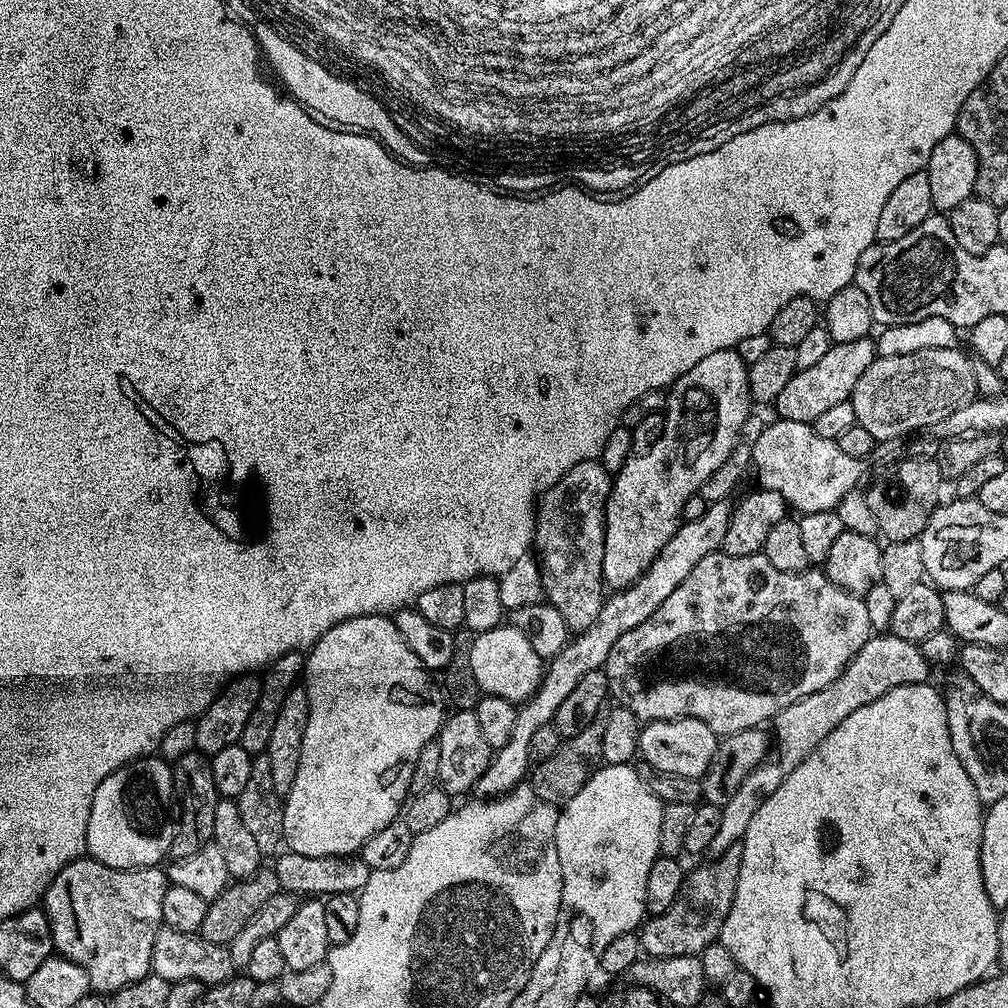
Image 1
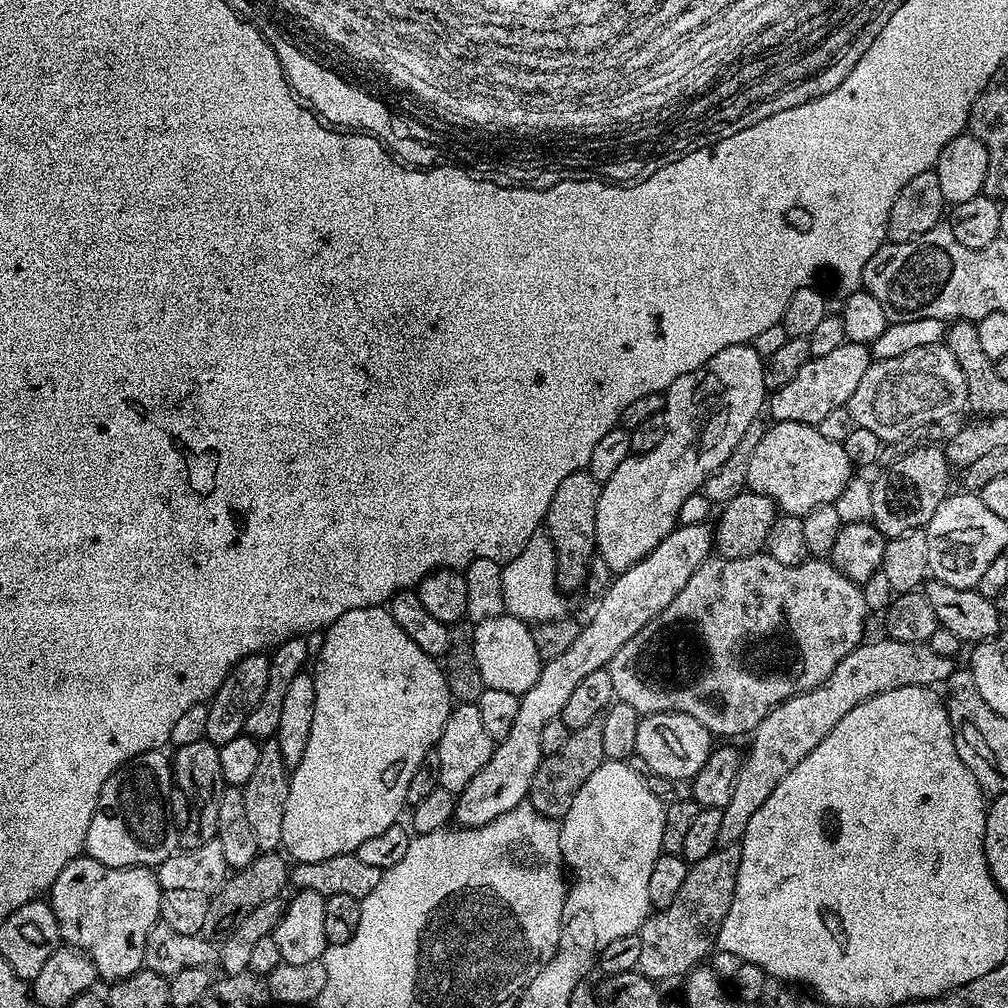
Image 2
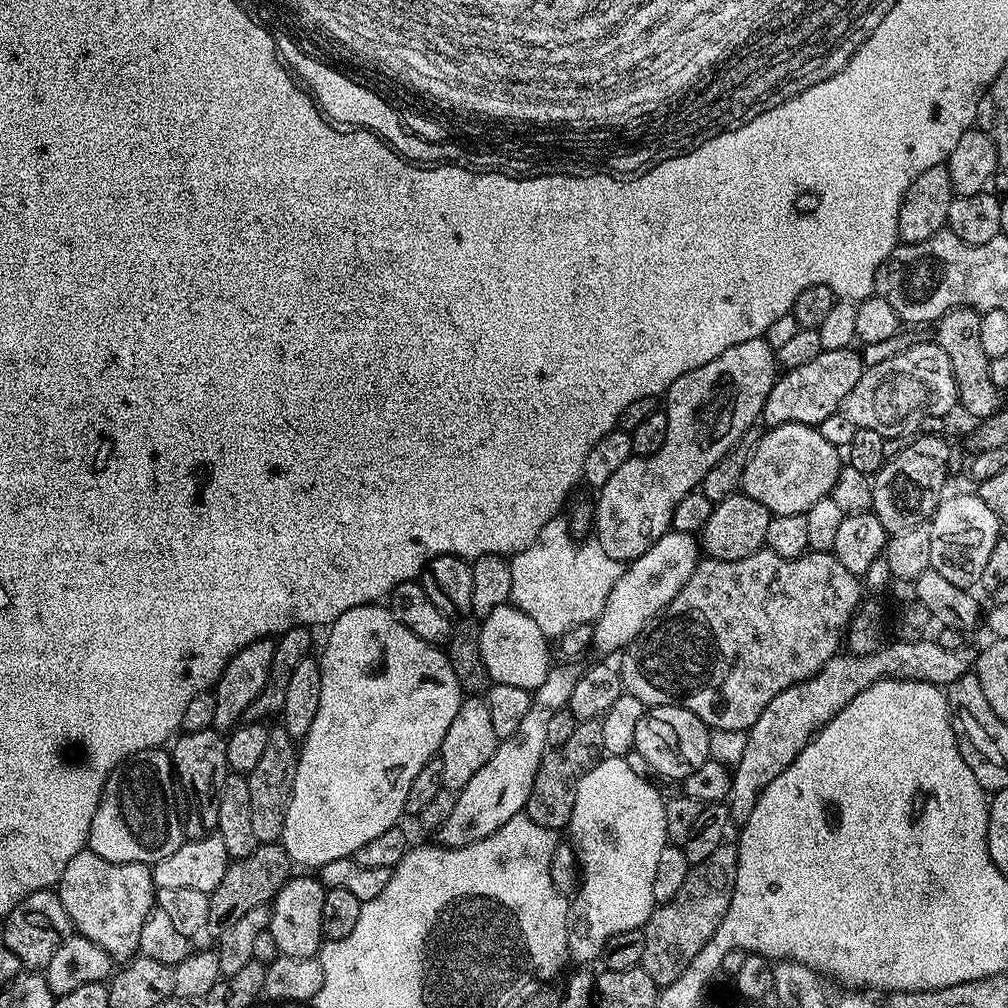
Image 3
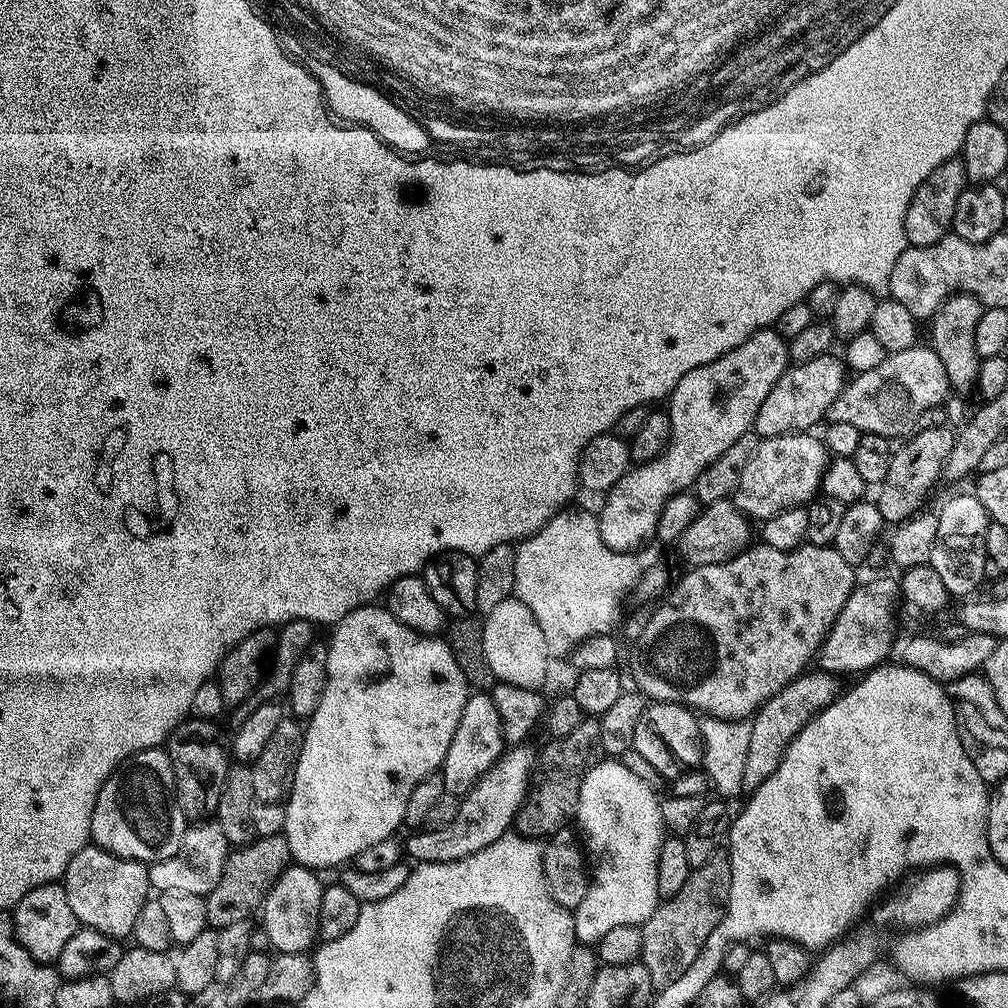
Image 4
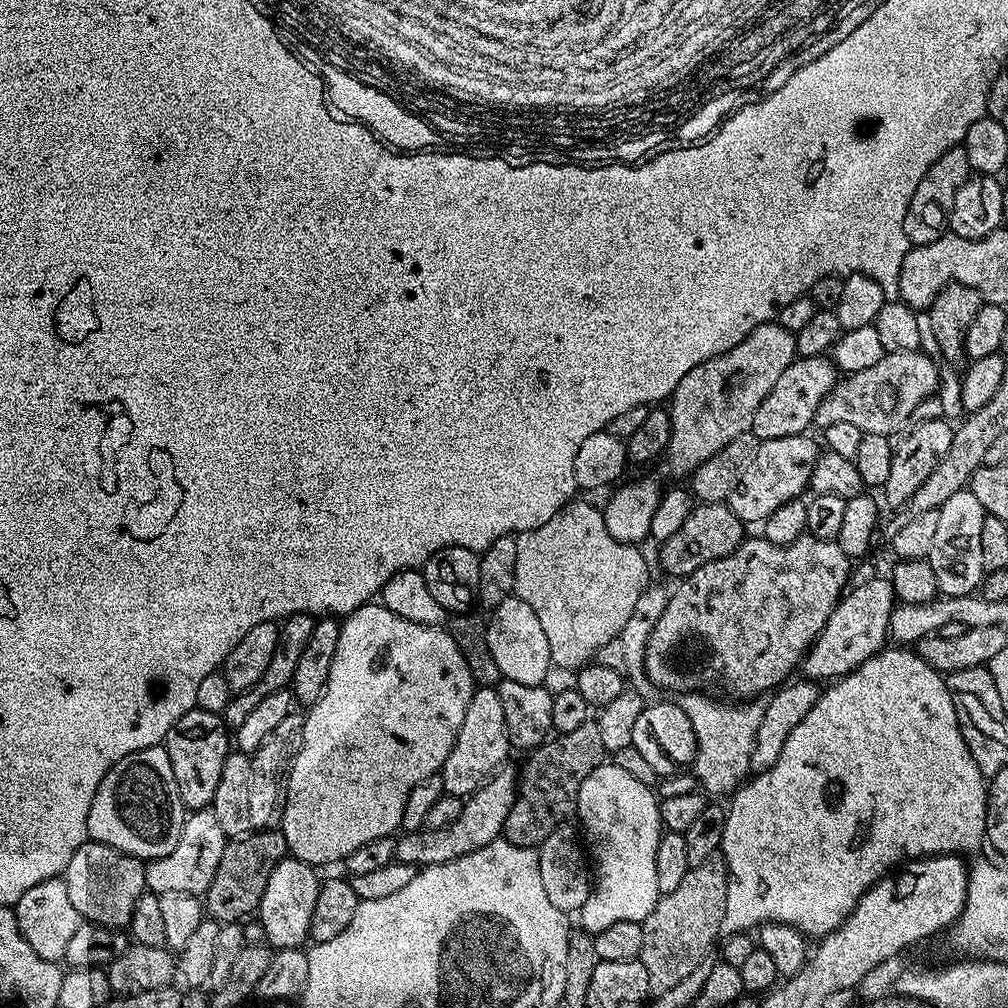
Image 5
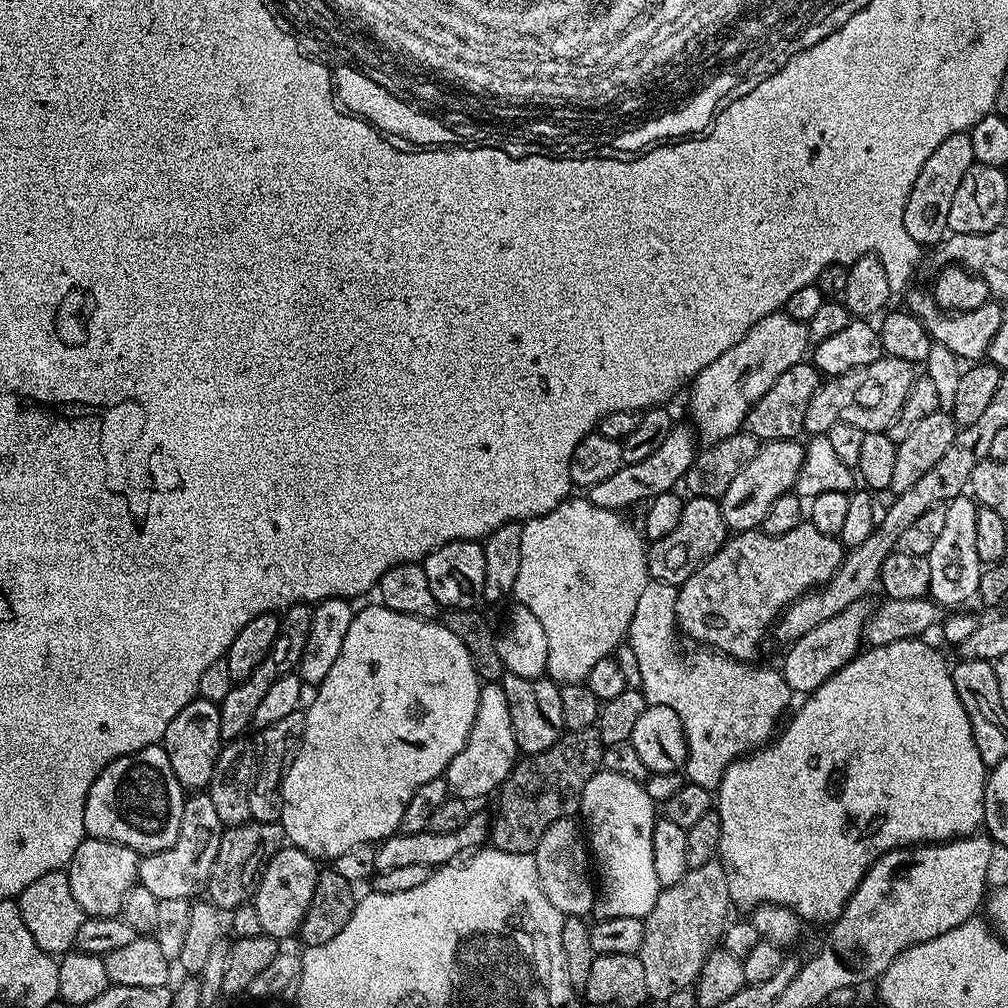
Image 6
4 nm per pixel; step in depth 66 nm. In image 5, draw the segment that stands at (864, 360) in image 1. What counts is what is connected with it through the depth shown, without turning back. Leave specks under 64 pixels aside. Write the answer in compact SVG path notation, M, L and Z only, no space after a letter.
M827 355L801 356L793 360L790 366L786 366L786 370L782 370L782 375L778 377L778 382L774 382L770 394L762 398L762 406L758 406L758 411L754 414L750 431L761 441L807 433L808 427L813 427L818 406L822 406L837 379L838 369Z

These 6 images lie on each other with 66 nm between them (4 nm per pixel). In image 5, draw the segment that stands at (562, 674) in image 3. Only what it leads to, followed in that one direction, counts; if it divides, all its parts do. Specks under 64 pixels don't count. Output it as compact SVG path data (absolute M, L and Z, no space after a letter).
M508 766L501 767L479 790L464 800L464 809L462 814L458 814L458 822L454 822L448 828L404 832L402 838L396 840L396 860L401 864L417 866L445 864L474 850L482 850L482 846L501 839L504 823L514 806L517 791L517 773L512 773Z

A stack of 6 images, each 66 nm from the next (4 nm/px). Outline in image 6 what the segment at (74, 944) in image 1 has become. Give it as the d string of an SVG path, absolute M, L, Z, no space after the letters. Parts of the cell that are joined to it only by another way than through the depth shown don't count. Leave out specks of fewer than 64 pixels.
M86 838L81 842L66 871L74 902L82 906L85 917L120 915L122 902L138 883L141 859L141 853L113 840Z

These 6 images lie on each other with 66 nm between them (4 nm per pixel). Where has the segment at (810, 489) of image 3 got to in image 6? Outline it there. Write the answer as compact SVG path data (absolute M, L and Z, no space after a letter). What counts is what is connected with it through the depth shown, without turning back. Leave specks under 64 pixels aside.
M799 439L761 443L750 466L746 466L746 470L742 470L742 474L738 474L734 482L730 482L730 490L726 490L726 494L718 501L729 533L739 534L759 529L772 503L795 489L803 461L804 444Z

